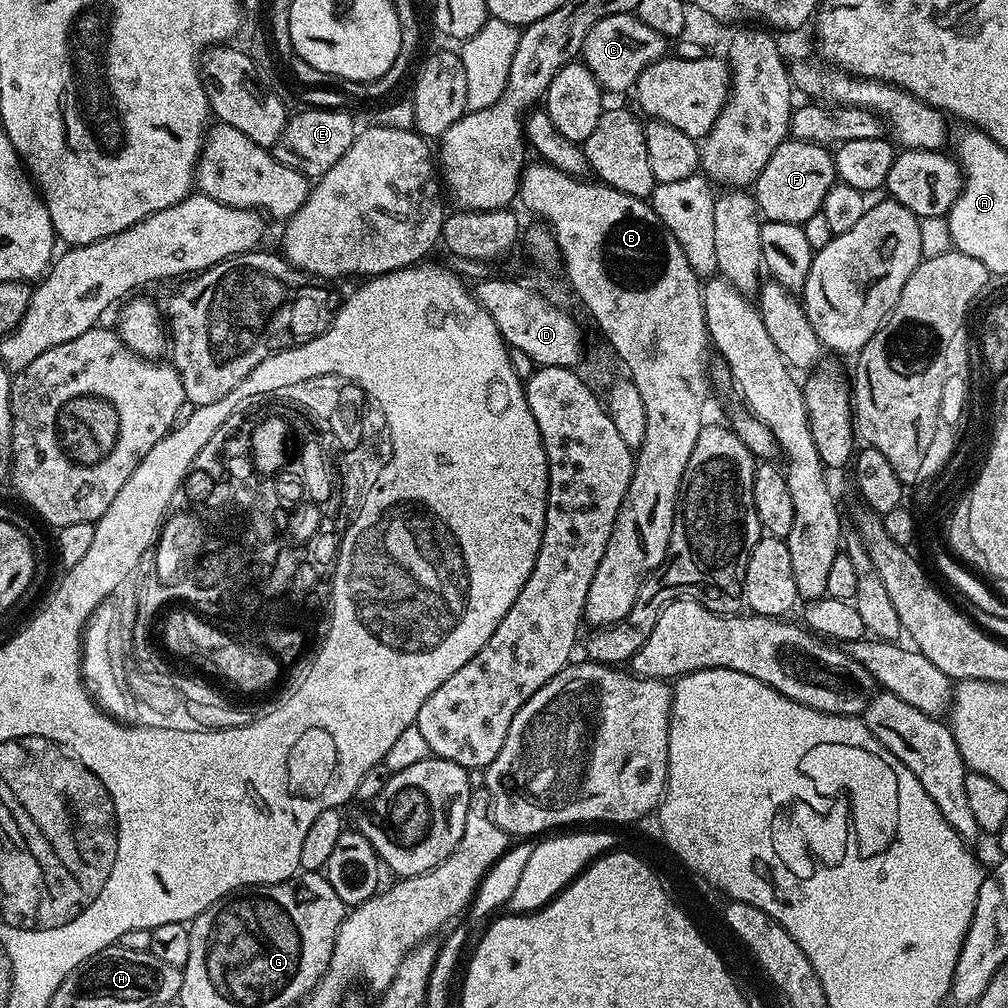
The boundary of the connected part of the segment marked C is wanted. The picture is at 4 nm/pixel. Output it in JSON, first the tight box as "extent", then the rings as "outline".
{"extent":[582,12,665,93],"outline":[[[619,12],[602,18],[592,26],[590,34],[586,34],[582,62],[590,74],[594,74],[605,93],[631,93],[642,70],[665,55],[664,44],[665,36],[650,30],[650,26],[646,26],[646,22],[639,20],[632,12]]]}

